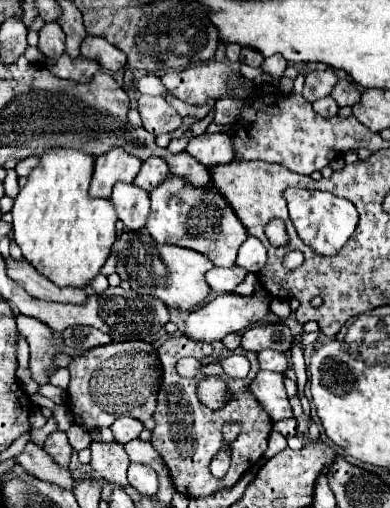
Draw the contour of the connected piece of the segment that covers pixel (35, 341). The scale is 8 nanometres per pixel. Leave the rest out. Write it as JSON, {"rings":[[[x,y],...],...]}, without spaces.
{"rings":[[[25,315],[17,317],[17,329],[21,335],[25,335],[31,347],[29,369],[33,379],[37,383],[47,383],[49,367],[55,361],[55,343],[51,339],[51,329],[45,323],[39,323],[37,319]]]}

